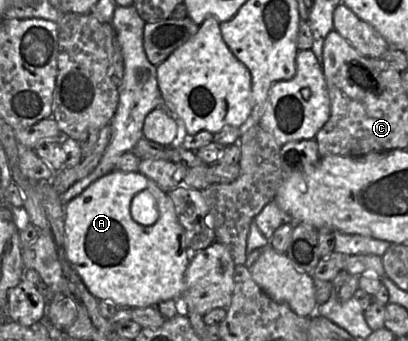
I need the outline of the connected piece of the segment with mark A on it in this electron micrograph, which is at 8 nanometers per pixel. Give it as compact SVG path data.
M112 170L69 201L65 205L65 233L68 261L97 299L113 302L118 308L144 308L181 298L191 255L186 233L171 198L139 171Z

